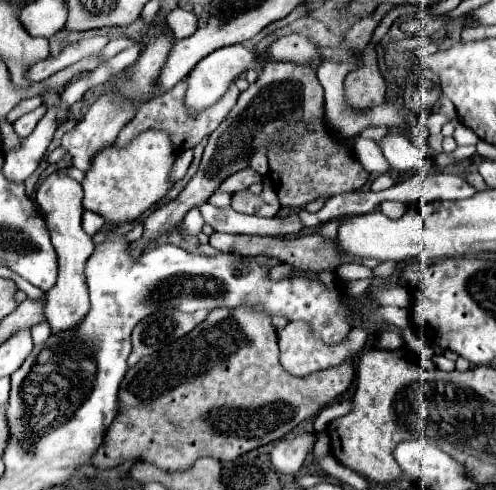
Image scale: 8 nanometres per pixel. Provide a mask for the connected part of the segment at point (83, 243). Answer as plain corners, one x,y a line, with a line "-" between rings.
52,173
36,191
36,203
42,211
42,217
46,221
46,227
50,231
52,245
58,253
58,281
52,287
52,291
46,293
46,319
50,323
52,333
56,331
68,331
68,327
76,327
80,319
88,313
90,299
88,299
88,285
84,279
84,263
94,251
92,239
82,231
80,219
82,219
82,187
78,181

